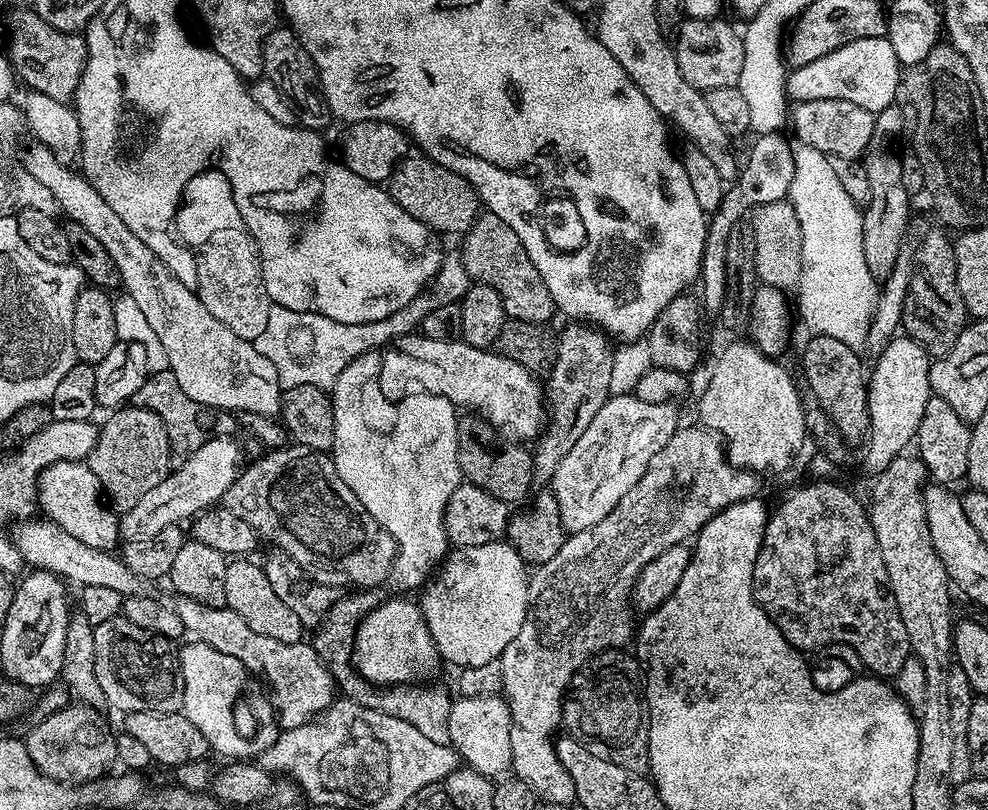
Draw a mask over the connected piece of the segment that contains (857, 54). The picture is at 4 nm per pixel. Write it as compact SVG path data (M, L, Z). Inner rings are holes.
M887 36L858 38L858 42L838 46L838 50L806 66L789 71L786 76L786 87L789 97L796 102L845 100L875 114L897 103L896 91L899 93L902 88L902 65L898 62L894 46L890 46Z

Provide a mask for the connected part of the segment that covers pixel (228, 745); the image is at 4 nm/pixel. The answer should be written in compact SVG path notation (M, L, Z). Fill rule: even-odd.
M193 639L183 649L179 649L180 677L184 679L184 716L202 730L209 749L213 753L221 752L224 758L258 758L278 735L276 710L272 707L269 693L265 685L248 671L238 658L230 658L230 654L222 654L222 650L214 650L214 646L204 644L201 640Z

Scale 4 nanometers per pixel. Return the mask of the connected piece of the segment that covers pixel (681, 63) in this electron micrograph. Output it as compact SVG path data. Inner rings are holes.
M724 18L681 19L680 26L674 33L674 51L678 70L682 70L682 78L686 78L686 82L690 82L690 86L709 92L718 90L722 86L735 88L739 85L742 78L744 37L738 28L736 32L735 26L727 24Z

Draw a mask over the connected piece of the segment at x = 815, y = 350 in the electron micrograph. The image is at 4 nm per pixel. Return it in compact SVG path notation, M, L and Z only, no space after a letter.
M813 335L811 339L804 348L804 376L808 379L808 388L812 391L813 398L816 399L813 400L815 407L821 408L830 418L841 441L863 441L872 426L872 413L868 398L866 364L864 368L860 361L861 353L846 346L846 342L838 342L838 338Z

